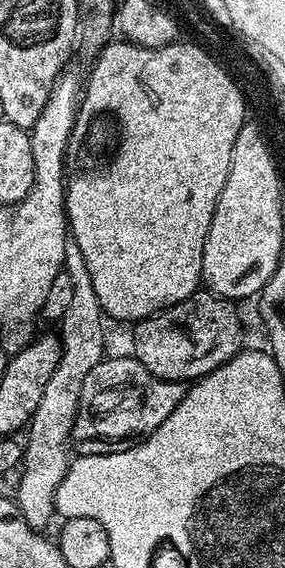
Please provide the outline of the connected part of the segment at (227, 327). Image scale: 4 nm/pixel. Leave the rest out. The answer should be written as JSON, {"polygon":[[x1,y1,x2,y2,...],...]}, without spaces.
{"polygon":[[197,290,186,300,135,322,132,355,156,378,181,383,200,380,243,348,242,323,235,305,211,290]]}

